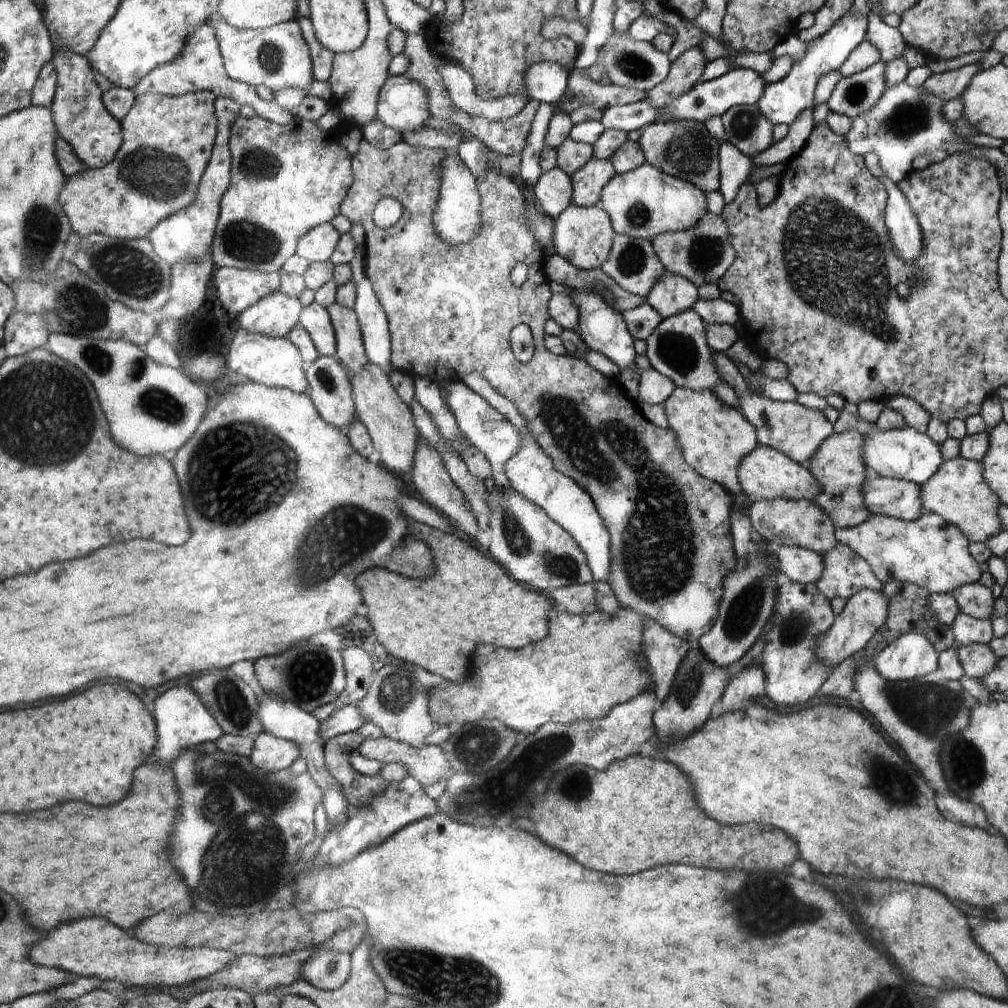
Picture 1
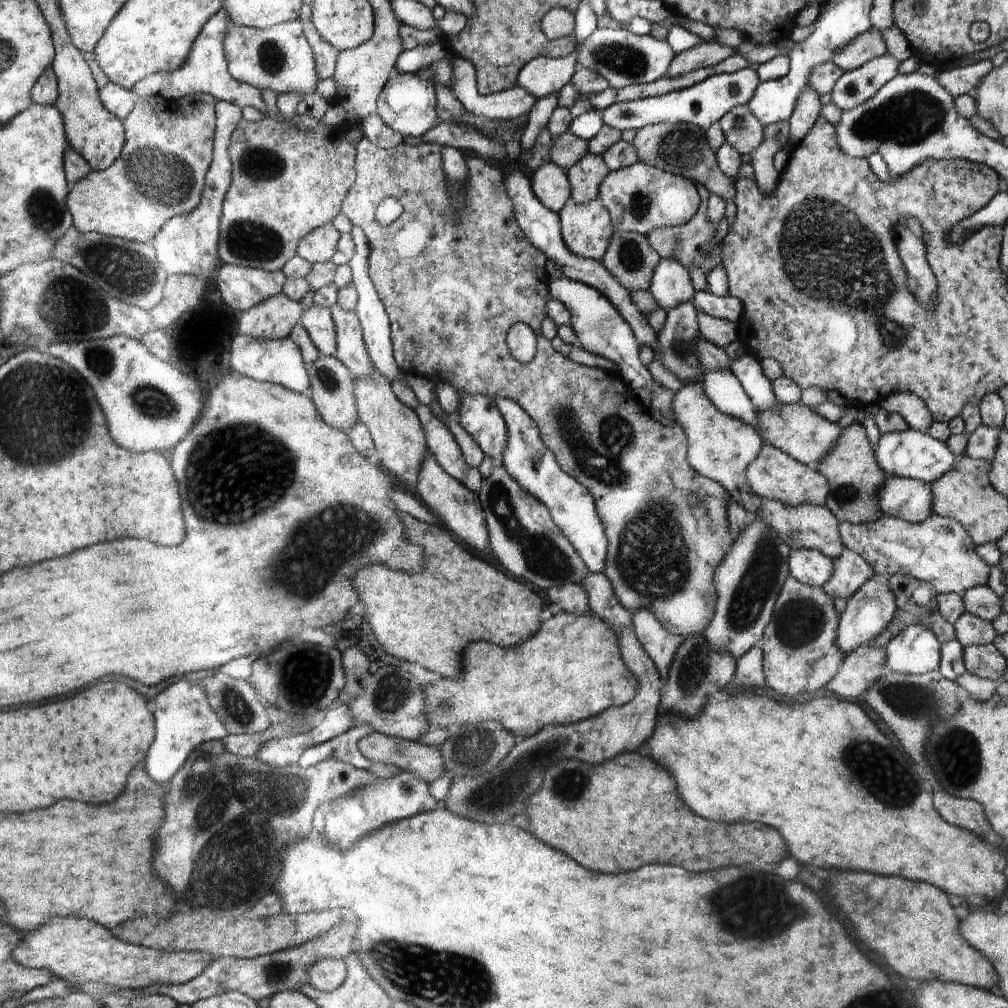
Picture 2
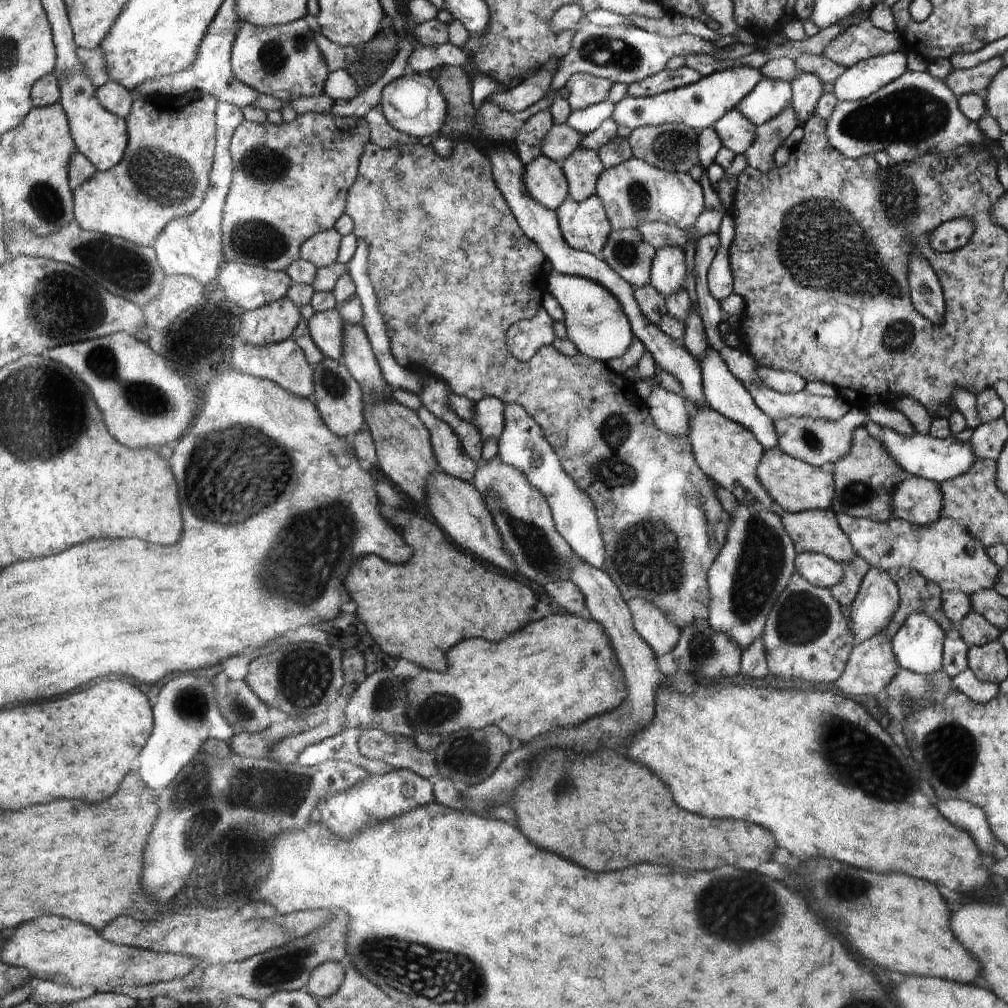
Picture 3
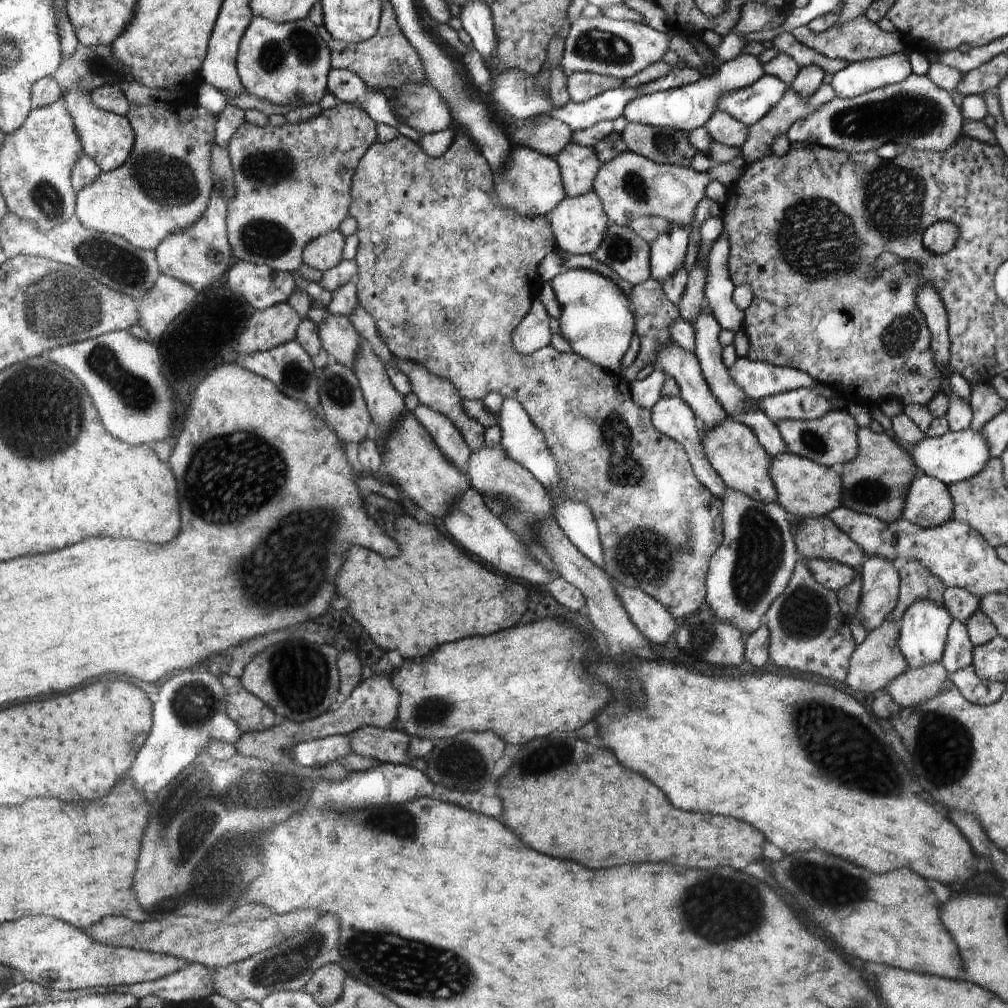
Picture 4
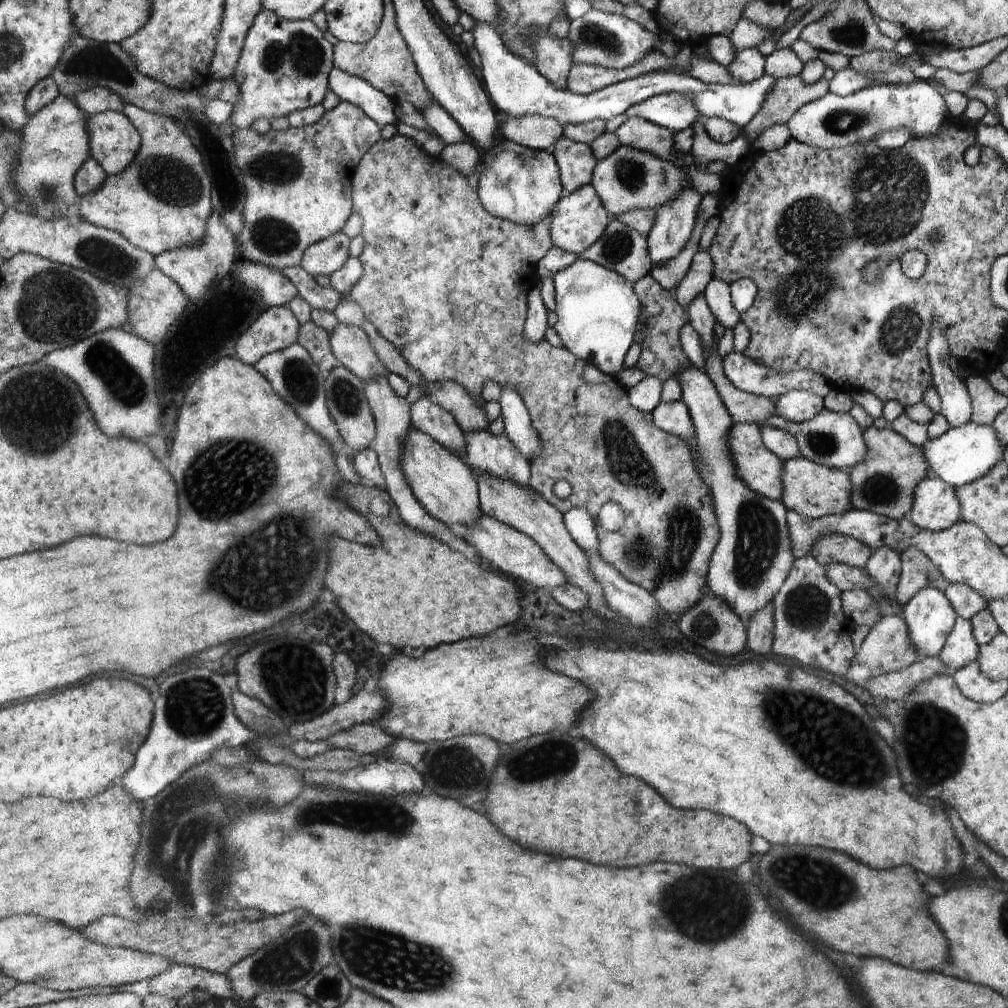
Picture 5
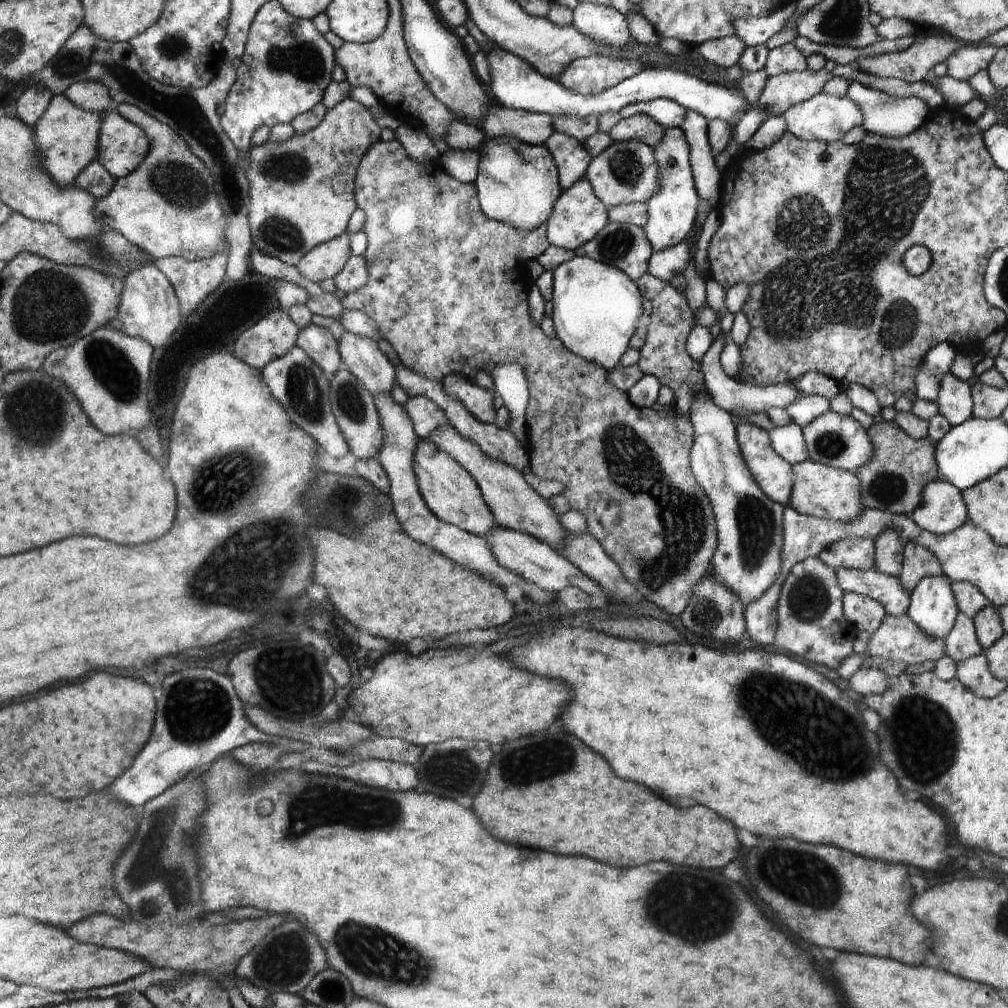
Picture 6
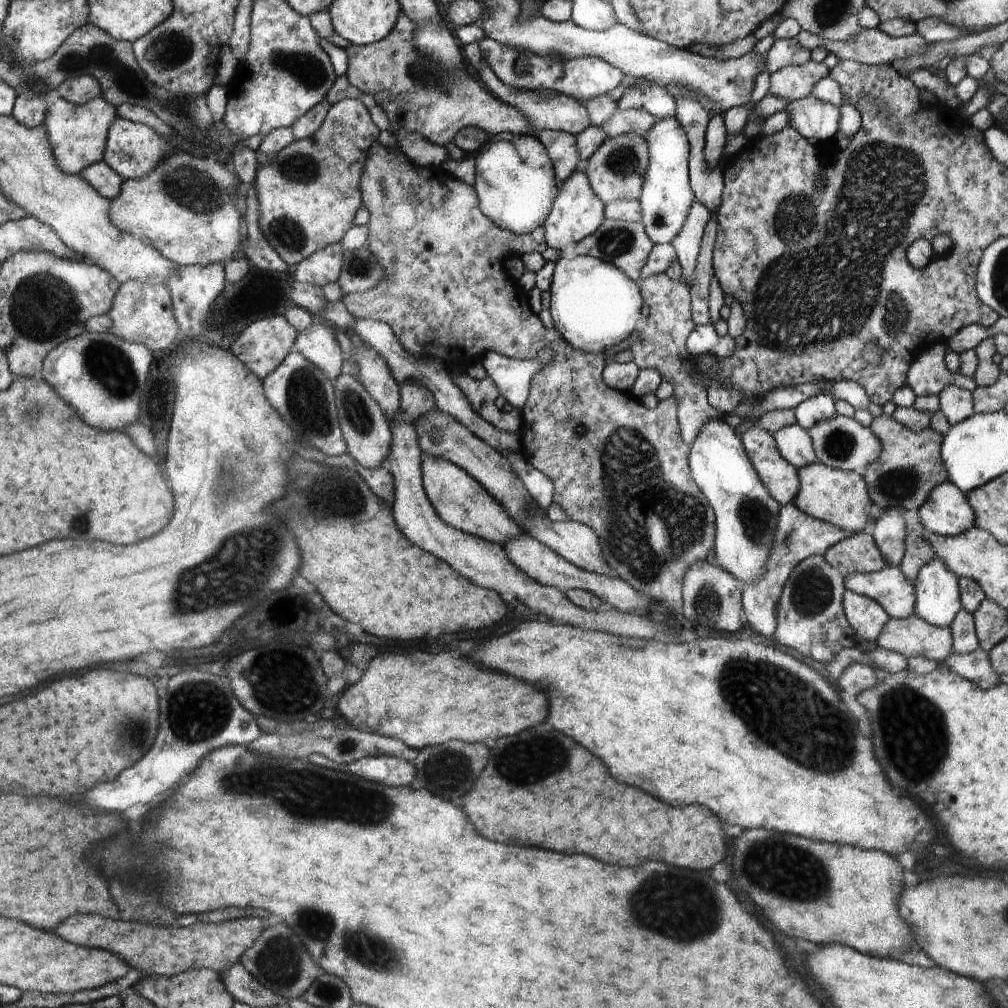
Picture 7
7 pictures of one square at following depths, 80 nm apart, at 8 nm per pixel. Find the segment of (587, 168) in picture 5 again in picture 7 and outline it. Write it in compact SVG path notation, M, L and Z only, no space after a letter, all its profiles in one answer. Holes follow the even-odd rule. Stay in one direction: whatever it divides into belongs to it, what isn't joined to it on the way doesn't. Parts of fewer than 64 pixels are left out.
M544 129L537 132L536 138L547 147L548 155L554 164L556 179L560 183L567 181L579 167L582 168L578 139L574 134Z

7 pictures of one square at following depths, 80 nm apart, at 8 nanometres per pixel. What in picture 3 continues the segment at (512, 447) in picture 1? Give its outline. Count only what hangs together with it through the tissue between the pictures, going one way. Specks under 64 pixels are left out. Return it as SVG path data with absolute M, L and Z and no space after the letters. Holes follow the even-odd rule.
M488 396L474 404L474 419L471 420L483 435L483 441L499 441L504 431L504 404L498 398Z

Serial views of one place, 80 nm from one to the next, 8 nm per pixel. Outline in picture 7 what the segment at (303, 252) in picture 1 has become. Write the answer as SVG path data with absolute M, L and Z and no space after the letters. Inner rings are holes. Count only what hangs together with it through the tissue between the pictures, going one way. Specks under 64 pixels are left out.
M336 243L312 254L296 268L296 281L320 288L338 282L343 269L343 251Z

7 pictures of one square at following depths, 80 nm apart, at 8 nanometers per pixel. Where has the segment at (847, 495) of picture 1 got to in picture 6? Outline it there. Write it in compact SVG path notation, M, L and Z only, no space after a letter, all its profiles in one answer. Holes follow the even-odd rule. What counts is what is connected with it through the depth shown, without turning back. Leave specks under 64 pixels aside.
M893 421L873 423L867 430L872 442L872 458L858 470L860 498L865 509L877 509L896 515L913 512L922 502L922 490L930 482L940 479L936 464L936 442L929 438L914 440Z

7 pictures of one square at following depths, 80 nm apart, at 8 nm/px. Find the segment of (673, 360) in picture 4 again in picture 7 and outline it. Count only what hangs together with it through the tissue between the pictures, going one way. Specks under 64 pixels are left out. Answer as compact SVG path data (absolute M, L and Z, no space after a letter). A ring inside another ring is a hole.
M723 417L721 420L710 420L700 428L691 446L690 464L695 483L715 512L715 549L711 559L724 566L724 570L728 570L739 580L739 584L756 582L766 572L768 558L771 557L772 546L775 545L774 530L776 530L776 518L779 518L779 503L759 478L739 435L732 426L723 421Z

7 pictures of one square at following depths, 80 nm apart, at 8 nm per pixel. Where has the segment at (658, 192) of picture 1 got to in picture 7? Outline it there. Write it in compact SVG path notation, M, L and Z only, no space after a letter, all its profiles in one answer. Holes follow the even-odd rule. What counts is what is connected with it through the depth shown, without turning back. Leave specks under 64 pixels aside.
M635 133L607 137L598 150L583 162L582 170L590 180L592 191L604 204L617 199L636 201L643 191L646 173L650 165L650 147L642 135Z

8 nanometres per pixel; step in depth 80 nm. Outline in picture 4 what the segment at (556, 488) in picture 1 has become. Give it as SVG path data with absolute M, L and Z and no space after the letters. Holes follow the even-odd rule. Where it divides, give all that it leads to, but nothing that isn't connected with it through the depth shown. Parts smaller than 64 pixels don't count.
M503 398L500 406L499 426L502 431L501 446L508 452L508 456L520 462L526 470L543 485L552 484L560 480L559 470L556 468L556 458L548 450L546 436L532 423L527 411L516 398ZM564 500L554 511L554 518L560 524L564 536L586 555L592 563L604 569L603 544L599 536L599 521L584 502Z

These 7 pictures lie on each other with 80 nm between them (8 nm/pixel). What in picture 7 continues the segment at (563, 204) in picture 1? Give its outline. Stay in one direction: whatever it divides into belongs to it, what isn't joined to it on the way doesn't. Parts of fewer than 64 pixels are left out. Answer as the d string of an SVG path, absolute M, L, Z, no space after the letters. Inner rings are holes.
M496 134L475 161L476 179L471 184L478 192L480 211L492 223L516 235L532 233L544 225L554 208L561 183L542 142L532 134Z

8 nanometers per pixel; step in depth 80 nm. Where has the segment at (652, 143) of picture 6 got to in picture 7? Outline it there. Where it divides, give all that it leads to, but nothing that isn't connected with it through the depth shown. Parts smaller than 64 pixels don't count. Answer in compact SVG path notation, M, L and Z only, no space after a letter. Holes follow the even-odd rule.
M616 108L616 113L604 126L600 126L607 137L618 136L618 134L635 133L644 138L650 132L652 126L655 126L655 116L649 114L646 110L637 110L628 108L620 110Z

